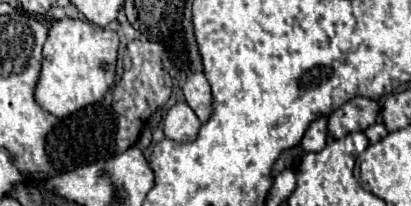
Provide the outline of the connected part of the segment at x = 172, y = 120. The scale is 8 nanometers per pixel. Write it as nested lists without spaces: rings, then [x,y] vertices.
[[[186,102],[174,104],[164,118],[164,134],[176,142],[192,142],[200,130],[202,122],[196,118],[194,110]]]

